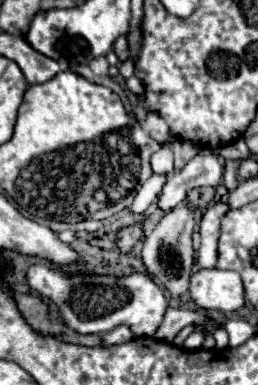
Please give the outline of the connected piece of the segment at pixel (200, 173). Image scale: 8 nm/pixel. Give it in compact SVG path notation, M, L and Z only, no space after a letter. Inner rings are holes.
M197 154L193 160L189 160L181 172L171 174L159 194L159 206L161 210L171 210L171 206L179 206L185 196L201 186L213 186L217 188L221 184L223 168L217 162L215 154L201 156Z

